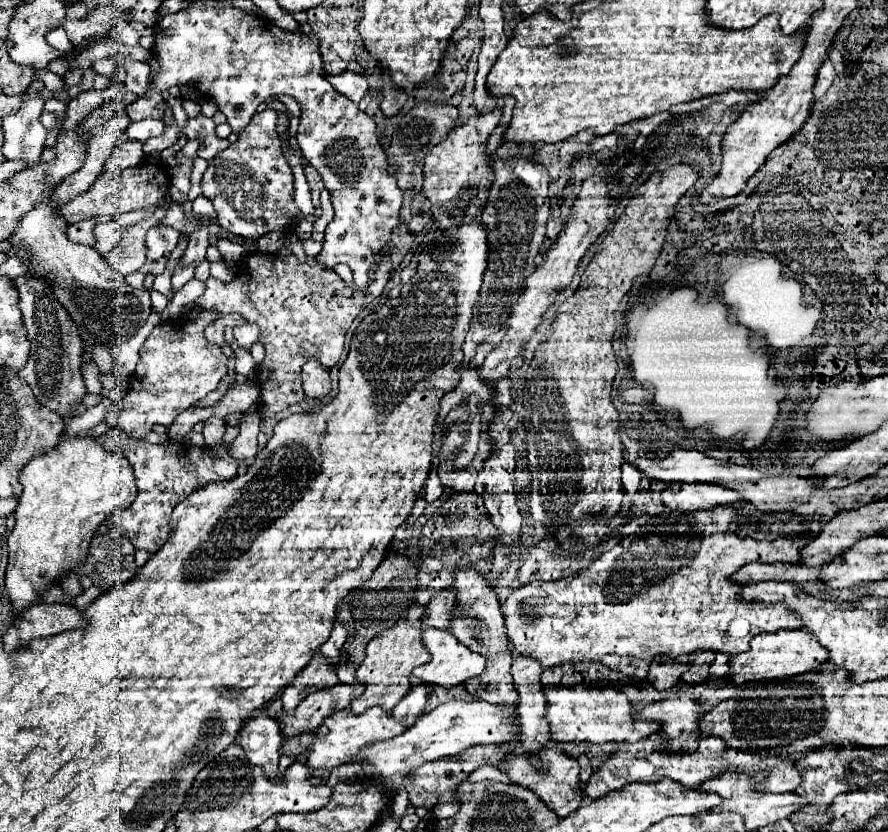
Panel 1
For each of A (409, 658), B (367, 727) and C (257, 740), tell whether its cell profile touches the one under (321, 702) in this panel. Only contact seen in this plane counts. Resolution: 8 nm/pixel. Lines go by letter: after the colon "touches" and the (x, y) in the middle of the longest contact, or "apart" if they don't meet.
A: touches (358, 695)
B: touches (328, 715)
C: touches (278, 726)

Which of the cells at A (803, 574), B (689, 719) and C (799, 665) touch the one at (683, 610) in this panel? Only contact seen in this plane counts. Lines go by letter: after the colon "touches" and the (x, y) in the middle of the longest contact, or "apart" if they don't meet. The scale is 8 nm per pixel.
A: touches (756, 561)
B: apart
C: touches (749, 644)

